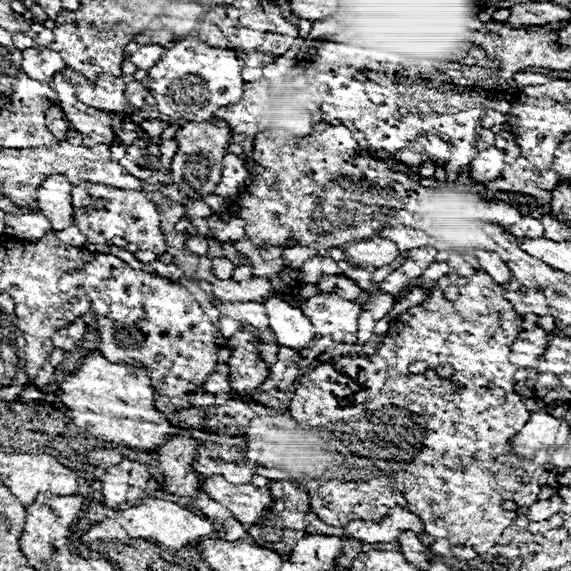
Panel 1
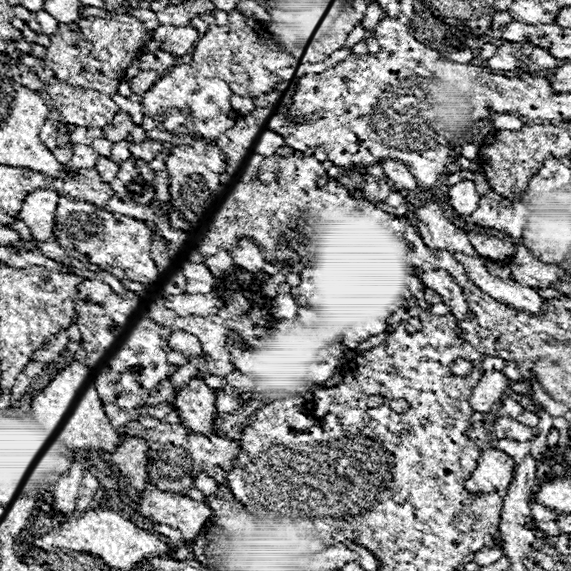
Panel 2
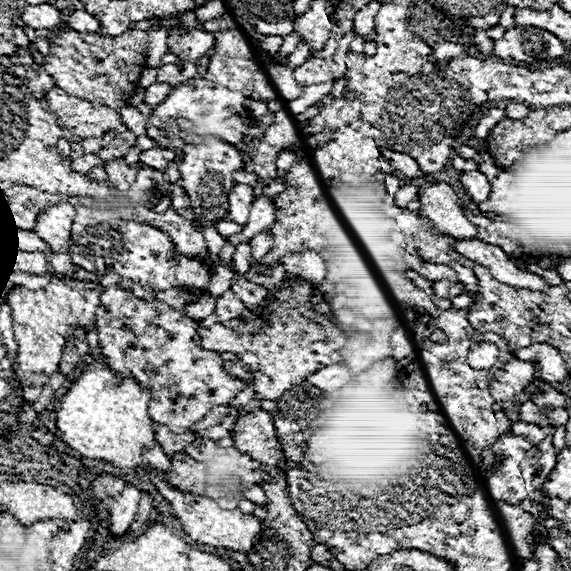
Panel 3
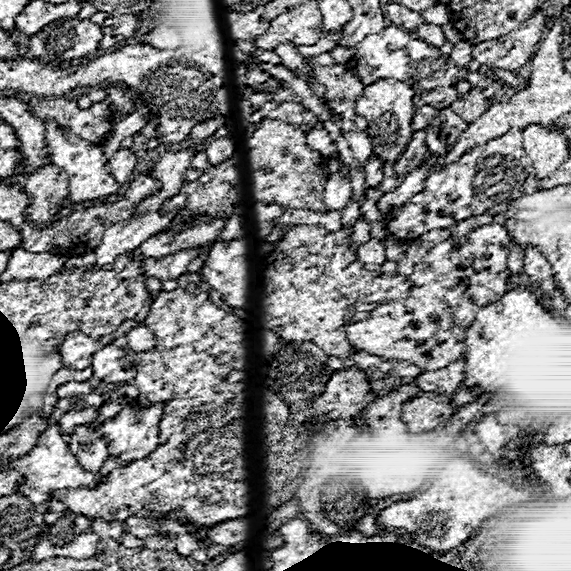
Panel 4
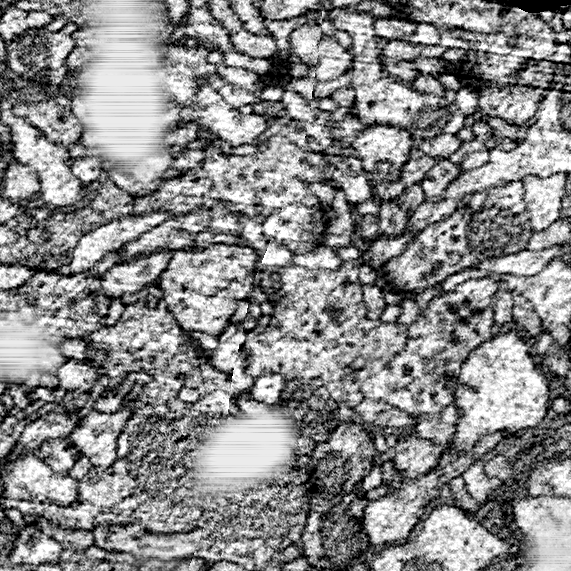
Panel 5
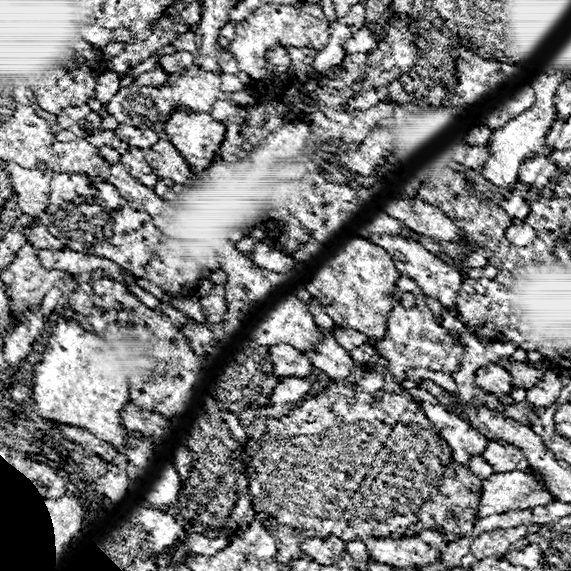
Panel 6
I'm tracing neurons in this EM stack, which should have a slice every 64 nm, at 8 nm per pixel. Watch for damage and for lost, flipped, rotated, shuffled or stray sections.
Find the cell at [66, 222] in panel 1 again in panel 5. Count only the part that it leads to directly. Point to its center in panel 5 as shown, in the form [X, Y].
[543, 197]

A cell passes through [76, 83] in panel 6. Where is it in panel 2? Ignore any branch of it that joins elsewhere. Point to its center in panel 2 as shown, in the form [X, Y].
[88, 108]

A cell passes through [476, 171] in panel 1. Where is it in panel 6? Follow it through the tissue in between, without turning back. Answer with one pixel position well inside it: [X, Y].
[471, 157]

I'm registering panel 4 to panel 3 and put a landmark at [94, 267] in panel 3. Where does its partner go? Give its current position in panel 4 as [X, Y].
[509, 203]

